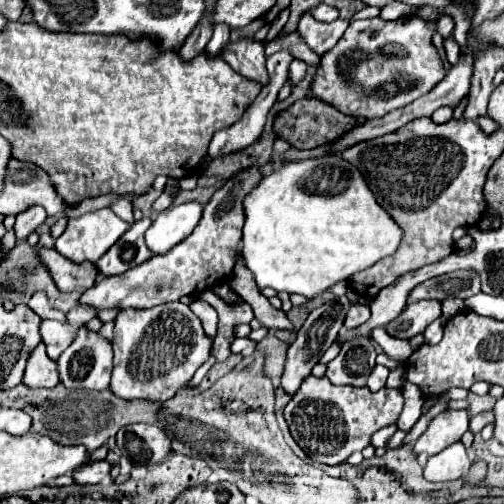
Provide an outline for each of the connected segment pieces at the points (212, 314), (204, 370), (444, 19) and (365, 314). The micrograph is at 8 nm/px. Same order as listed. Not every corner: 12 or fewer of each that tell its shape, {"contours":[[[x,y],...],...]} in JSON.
{"contours":[[[205,300],[189,308],[201,320],[207,338],[217,334],[217,312]],[[210,355],[207,362],[196,371],[189,386],[198,387],[216,362]],[[447,15],[437,21],[437,31],[444,39],[453,37],[453,19]],[[351,306],[343,326],[353,330],[369,320],[367,306]]]}

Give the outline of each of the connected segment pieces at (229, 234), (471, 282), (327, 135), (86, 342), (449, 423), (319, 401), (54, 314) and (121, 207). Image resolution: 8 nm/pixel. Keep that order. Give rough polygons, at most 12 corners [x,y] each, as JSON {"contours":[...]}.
{"contours":[[[257,168],[205,204],[175,250],[95,280],[77,302],[147,310],[229,278]],[[457,270],[419,284],[407,302],[481,292],[479,274]],[[315,96],[277,116],[275,132],[291,146],[335,142],[357,118]],[[81,328],[57,360],[67,390],[105,390],[111,342]],[[465,410],[431,420],[413,452],[433,456],[467,432]],[[309,376],[283,408],[311,460],[341,464],[395,424],[401,390]],[[41,292],[29,298],[29,306],[37,316],[51,320],[65,320],[61,310],[47,302]],[[115,200],[109,206],[119,218],[135,222],[131,214],[131,202]]]}

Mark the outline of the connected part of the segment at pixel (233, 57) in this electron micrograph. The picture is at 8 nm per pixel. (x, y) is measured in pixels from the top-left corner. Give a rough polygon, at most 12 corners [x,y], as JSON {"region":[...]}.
{"region":[[261,42],[229,44],[223,58],[237,74],[269,82]]}

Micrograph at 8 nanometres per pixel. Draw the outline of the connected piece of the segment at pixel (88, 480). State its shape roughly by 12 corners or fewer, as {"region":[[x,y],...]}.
{"region":[[107,460],[87,462],[71,476],[75,484],[111,484]]}

